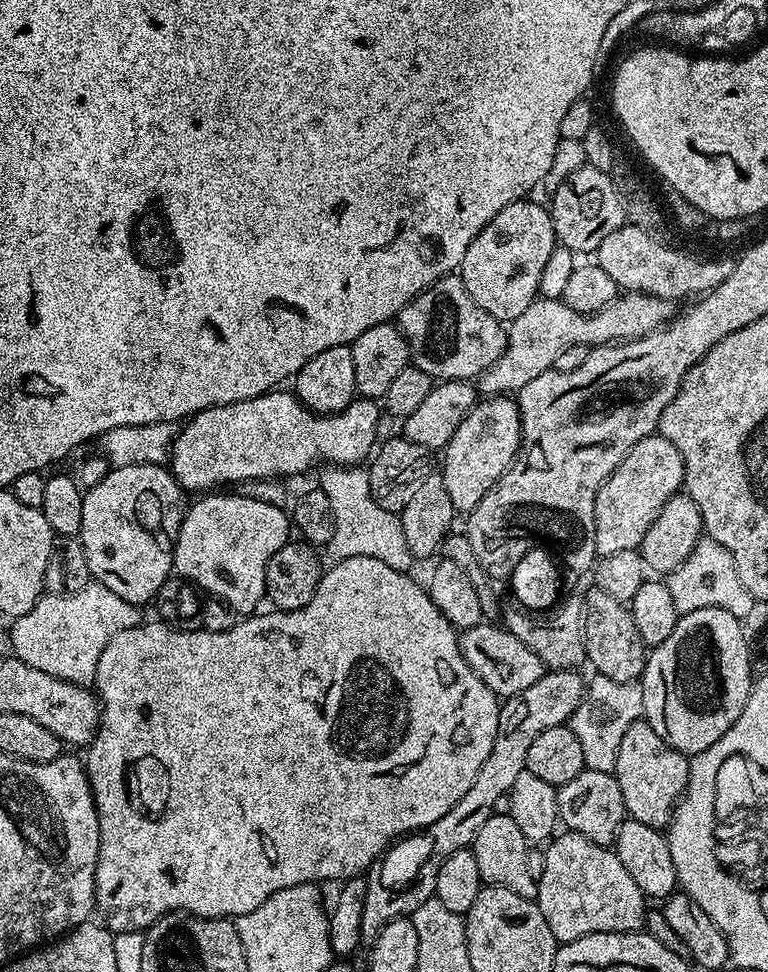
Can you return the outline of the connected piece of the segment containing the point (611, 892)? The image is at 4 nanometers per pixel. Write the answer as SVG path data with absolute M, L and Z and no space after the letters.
M565 831L557 835L547 845L544 852L544 869L538 872L536 903L540 905L546 918L546 926L550 926L550 934L560 944L569 944L583 936L599 932L638 932L646 924L646 898L642 890L638 890L634 878L626 874L622 862L618 862L612 848L603 848L574 832Z

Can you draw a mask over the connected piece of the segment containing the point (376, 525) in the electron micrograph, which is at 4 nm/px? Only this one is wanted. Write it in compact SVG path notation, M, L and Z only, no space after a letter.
M328 466L320 476L318 487L329 498L330 510L332 511L333 536L326 545L326 552L332 555L333 561L345 560L346 558L378 558L378 562L386 562L399 572L408 572L414 558L410 554L410 546L406 546L406 534L402 534L402 526L397 513L382 510L378 502L370 494L370 478L368 469L364 466Z

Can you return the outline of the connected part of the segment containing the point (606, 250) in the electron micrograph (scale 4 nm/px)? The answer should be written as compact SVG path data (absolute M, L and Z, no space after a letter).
M630 223L624 225L614 234L606 234L594 253L594 263L610 278L614 278L617 289L629 292L645 292L663 300L679 302L687 296L699 297L712 292L730 274L734 274L736 260L728 256L695 256L692 252L683 252L680 248L671 248L660 241L659 235L647 232Z

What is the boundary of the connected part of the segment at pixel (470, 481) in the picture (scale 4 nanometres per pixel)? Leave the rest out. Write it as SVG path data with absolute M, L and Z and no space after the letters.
M507 395L481 399L462 418L462 426L454 430L454 438L442 450L442 475L450 502L457 513L467 514L486 498L489 490L507 472L520 451L520 406Z

